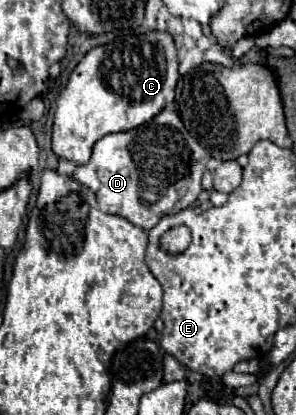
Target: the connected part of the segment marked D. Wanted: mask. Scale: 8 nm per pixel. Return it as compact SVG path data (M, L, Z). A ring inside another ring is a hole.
M164 108L156 118L134 130L100 138L94 144L90 162L78 166L74 178L96 194L100 210L150 230L164 214L170 216L194 206L202 192L200 180L206 162L206 150L190 136L180 116L174 110Z

